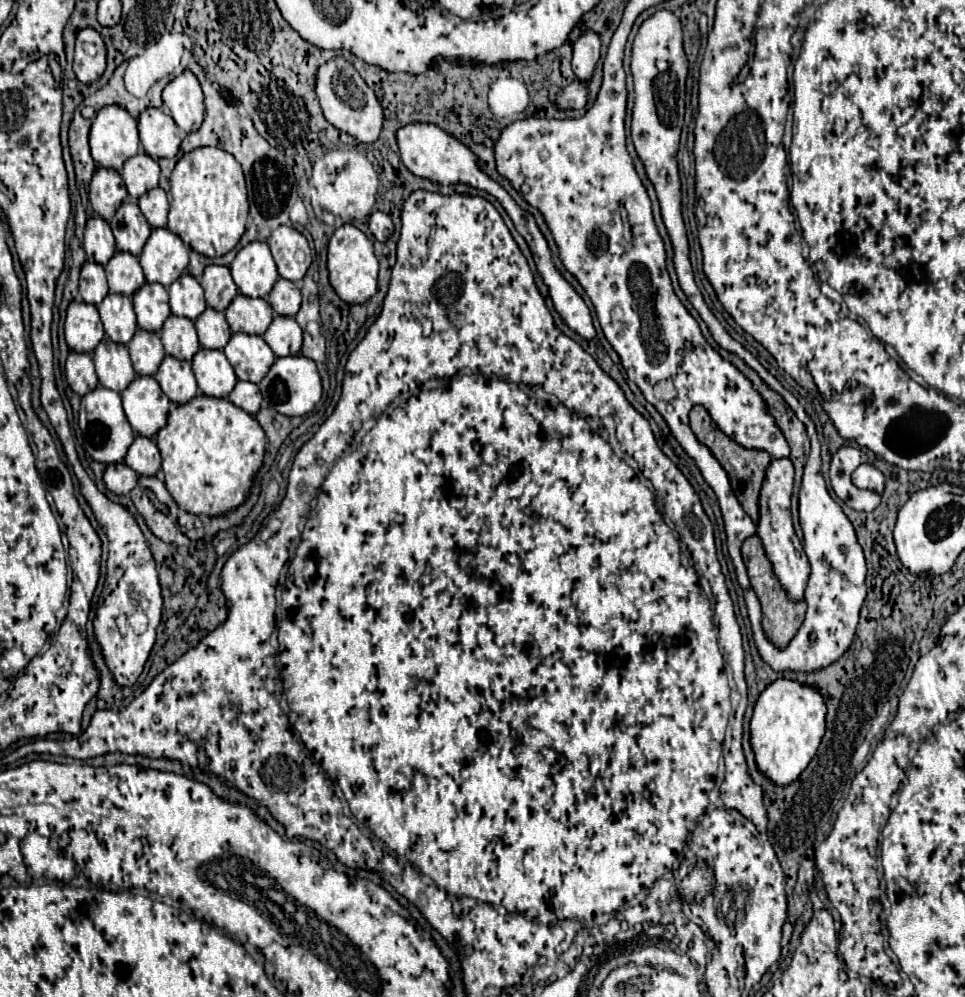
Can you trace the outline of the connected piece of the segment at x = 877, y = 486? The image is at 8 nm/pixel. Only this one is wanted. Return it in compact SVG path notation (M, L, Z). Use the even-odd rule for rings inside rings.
M860 465L854 473L852 473L852 483L860 489L870 489L870 491L884 491L884 475L874 469L872 465Z

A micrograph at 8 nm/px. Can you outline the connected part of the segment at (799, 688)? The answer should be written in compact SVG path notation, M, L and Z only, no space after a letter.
M786 679L768 685L758 697L750 719L750 745L758 769L778 787L794 783L800 777L800 771L804 771L804 767L808 767L808 763L816 755L826 727L824 721L826 705L816 689Z

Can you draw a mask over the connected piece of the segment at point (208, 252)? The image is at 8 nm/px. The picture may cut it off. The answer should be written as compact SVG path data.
M200 147L190 153L186 153L174 167L170 175L170 213L168 213L168 225L166 229L176 233L190 249L198 251L200 255L206 255L210 259L226 255L232 247L238 245L240 237L246 231L248 221L248 195L246 195L246 183L240 163L218 147Z

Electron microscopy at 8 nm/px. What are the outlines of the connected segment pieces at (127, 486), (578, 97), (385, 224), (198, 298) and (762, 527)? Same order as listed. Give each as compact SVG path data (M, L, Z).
M124 463L108 465L108 469L104 471L104 483L106 483L108 491L122 497L122 495L130 495L132 487L136 487L138 475Z
M574 81L574 83L570 83L568 87L564 87L562 91L556 93L554 103L560 111L564 111L564 109L584 109L586 87L580 81Z
M374 211L370 215L370 231L380 243L386 243L392 237L392 233L394 233L394 223L392 223L392 219L386 213Z
M188 273L180 275L168 287L168 293L170 293L170 309L178 317L186 317L190 321L196 321L206 309L204 291L202 291L200 283Z
M774 459L766 471L766 479L760 491L760 521L756 535L760 537L768 561L772 563L774 575L778 577L780 585L784 587L788 599L800 603L804 599L804 589L810 575L810 563L806 553L794 533L792 515L790 515L790 497L792 497L792 483L794 483L794 467L790 459Z

